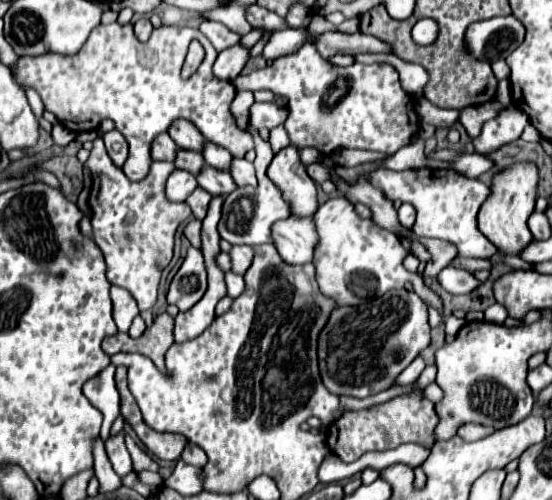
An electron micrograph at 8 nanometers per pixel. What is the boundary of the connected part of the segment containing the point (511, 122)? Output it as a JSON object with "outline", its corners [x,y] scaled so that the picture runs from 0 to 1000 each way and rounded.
{"outline":[[[909,216],[902,232],[891,236],[888,244],[877,244],[870,268],[855,276],[859,300],[866,308],[891,308],[913,288],[938,280],[953,252],[957,236],[938,216]]]}

